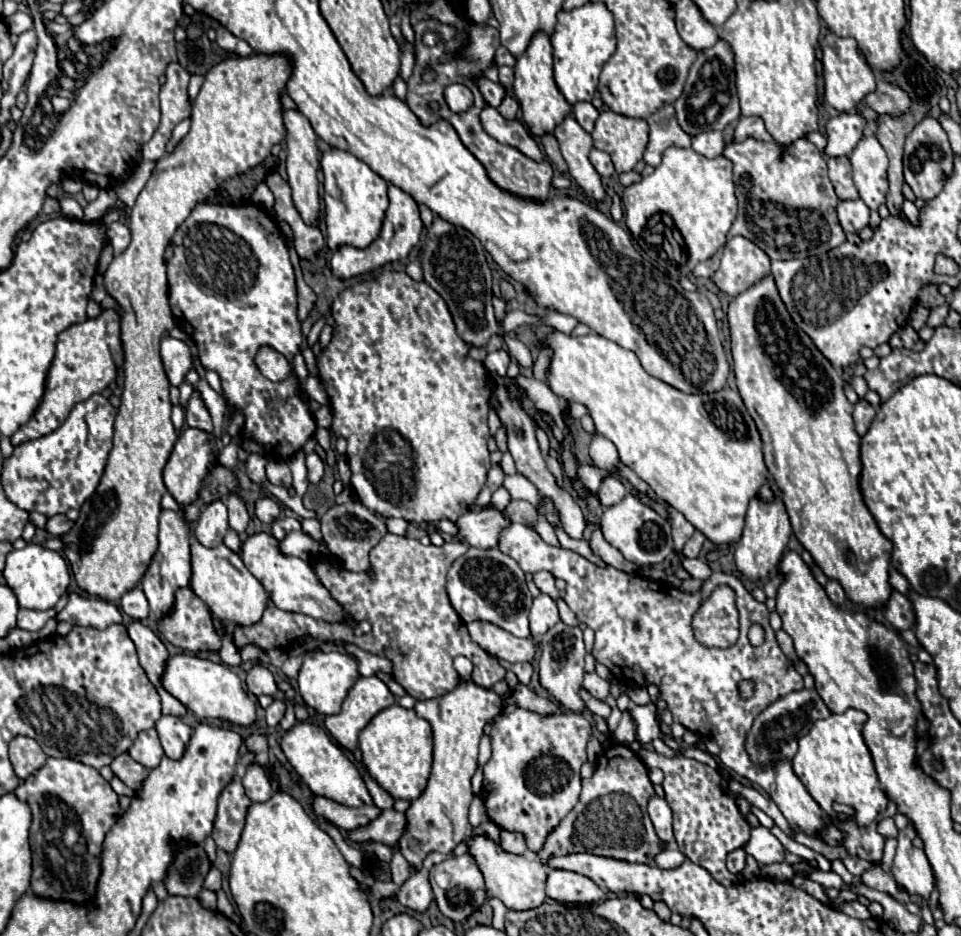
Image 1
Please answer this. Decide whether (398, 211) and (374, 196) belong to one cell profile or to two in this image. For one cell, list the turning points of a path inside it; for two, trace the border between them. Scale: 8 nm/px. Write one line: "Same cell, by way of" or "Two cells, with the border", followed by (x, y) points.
Two cells, with the border (335, 249), (344, 245), (366, 248), (378, 239), (387, 208), (389, 207), (387, 182)

